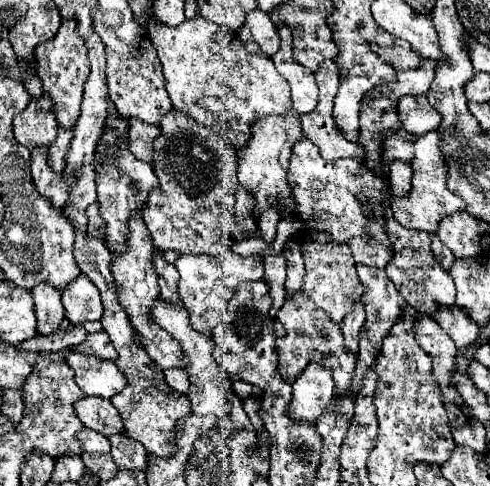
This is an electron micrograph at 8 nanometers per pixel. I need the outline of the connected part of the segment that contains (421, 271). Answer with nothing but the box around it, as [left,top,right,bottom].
[385,211,455,315]

